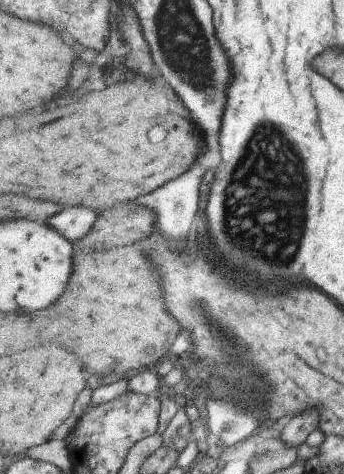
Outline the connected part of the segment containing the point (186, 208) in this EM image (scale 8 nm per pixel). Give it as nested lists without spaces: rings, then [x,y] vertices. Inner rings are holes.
[[[198,155],[193,167],[186,174],[180,175],[180,177],[166,184],[166,187],[159,188],[152,194],[138,199],[138,201],[126,204],[141,204],[151,208],[157,214],[159,220],[158,229],[162,231],[163,237],[176,248],[188,248],[188,243],[190,243],[194,233],[196,213],[200,209],[202,175],[204,175],[204,169],[200,165],[200,155]]]

